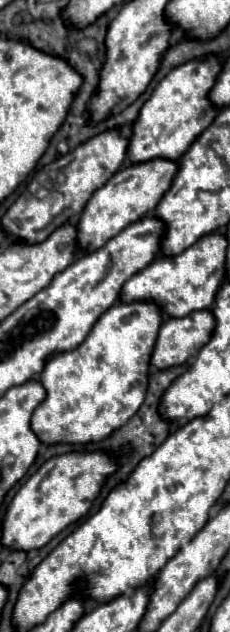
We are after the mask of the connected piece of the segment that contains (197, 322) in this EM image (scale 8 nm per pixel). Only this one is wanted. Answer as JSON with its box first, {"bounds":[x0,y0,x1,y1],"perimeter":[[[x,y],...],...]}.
{"bounds":[151,311,213,369],"perimeter":[[[193,311],[187,317],[163,321],[153,353],[151,365],[157,369],[167,369],[191,361],[201,347],[211,339],[213,333],[211,311]]]}

